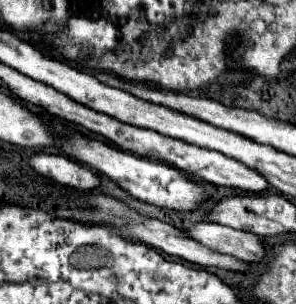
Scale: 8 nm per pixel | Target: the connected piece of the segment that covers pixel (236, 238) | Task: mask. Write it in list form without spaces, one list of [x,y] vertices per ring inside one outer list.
[[[191,223],[185,235],[211,251],[225,253],[247,263],[263,261],[263,239],[253,233],[221,227],[217,223]]]

